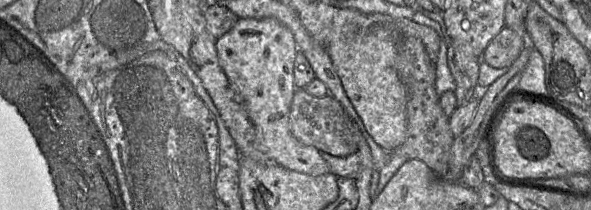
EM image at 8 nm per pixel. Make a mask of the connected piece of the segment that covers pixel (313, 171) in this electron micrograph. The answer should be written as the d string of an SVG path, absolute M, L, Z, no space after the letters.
M239 18L215 45L219 63L255 127L259 149L285 169L310 176L329 173L321 153L299 142L290 131L290 108L297 90L293 68L298 51L290 30L274 18Z

